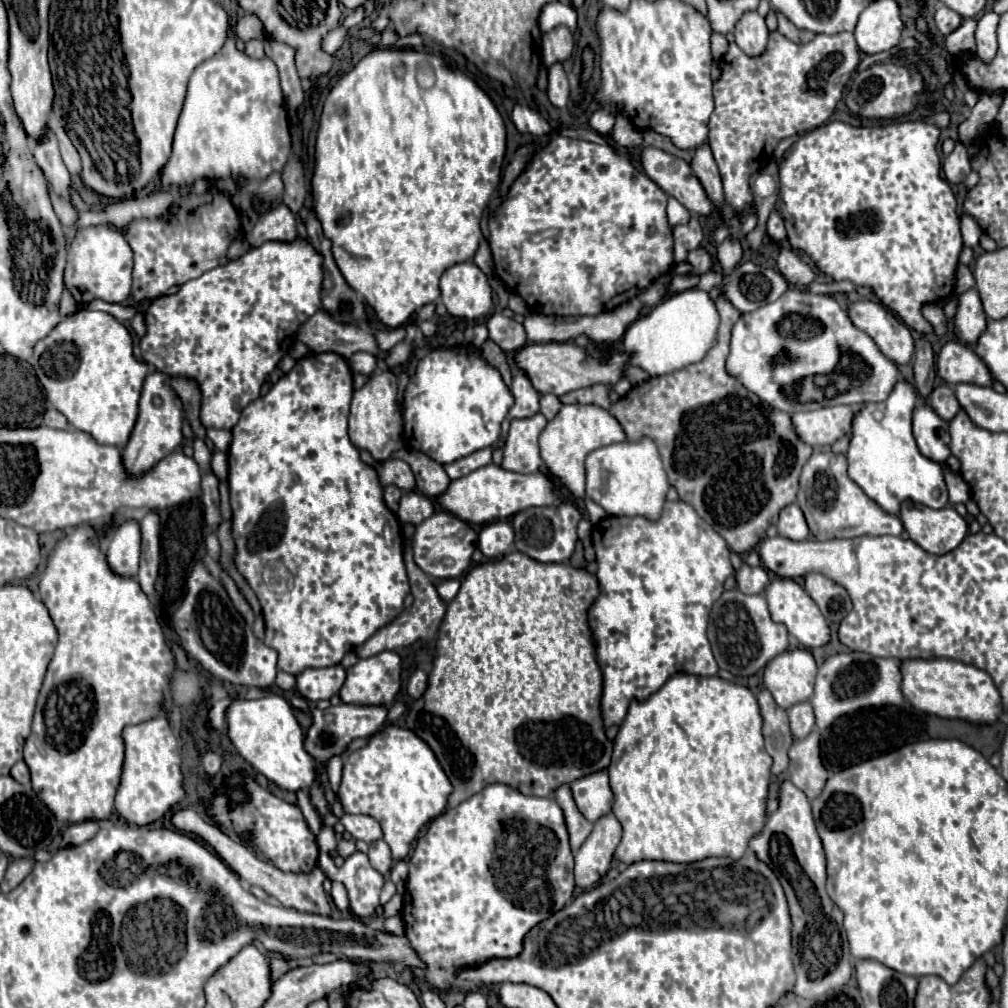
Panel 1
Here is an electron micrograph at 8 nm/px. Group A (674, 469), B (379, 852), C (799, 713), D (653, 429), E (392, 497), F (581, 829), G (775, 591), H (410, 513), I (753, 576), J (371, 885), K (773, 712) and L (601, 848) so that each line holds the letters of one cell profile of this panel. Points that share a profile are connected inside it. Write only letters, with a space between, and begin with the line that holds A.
A D
B
C
E
F
G
H
I
J
K
L

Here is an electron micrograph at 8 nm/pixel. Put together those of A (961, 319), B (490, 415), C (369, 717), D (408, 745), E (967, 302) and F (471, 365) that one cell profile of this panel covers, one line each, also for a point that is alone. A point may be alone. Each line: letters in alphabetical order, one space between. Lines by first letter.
A E
B F
C
D

